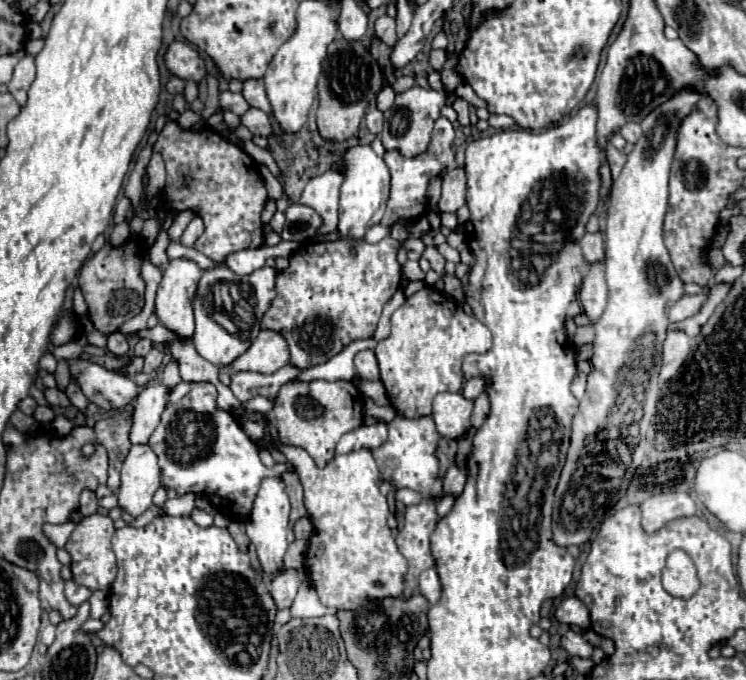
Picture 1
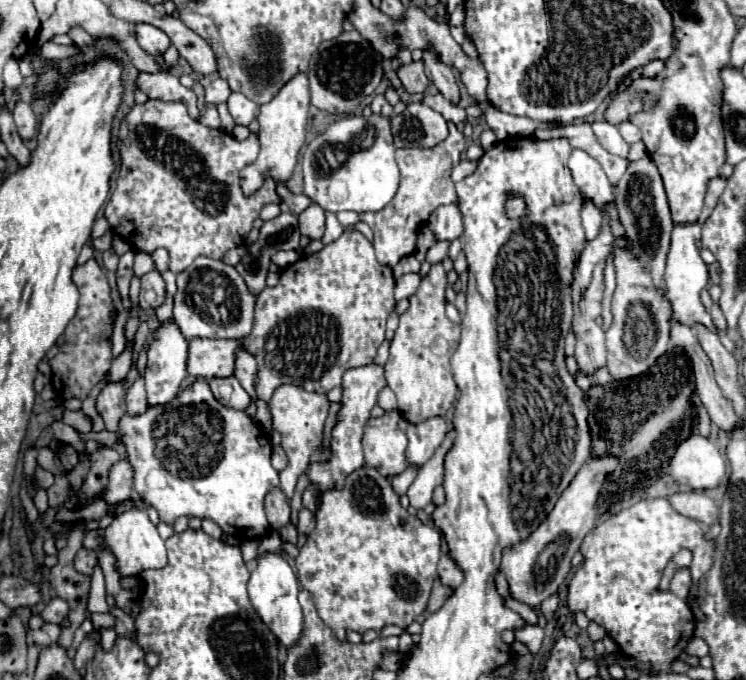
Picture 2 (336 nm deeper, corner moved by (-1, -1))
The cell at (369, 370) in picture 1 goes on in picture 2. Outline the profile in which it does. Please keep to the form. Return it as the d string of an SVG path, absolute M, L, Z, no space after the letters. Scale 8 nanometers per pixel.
M385 386L385 388L379 392L377 404L379 404L383 410L395 410L395 408L397 408L397 402L395 402L395 394L391 392L391 388L389 388L389 386Z

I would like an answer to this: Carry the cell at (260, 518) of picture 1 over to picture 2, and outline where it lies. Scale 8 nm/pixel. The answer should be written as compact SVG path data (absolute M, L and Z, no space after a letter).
M261 554L261 556L257 556L255 568L251 570L247 590L249 590L251 604L255 606L261 620L271 628L271 632L275 632L279 644L283 648L289 648L289 646L297 644L297 640L301 636L301 628L303 628L303 614L301 614L301 606L297 602L299 582L297 582L291 566L285 562L285 558L281 554Z

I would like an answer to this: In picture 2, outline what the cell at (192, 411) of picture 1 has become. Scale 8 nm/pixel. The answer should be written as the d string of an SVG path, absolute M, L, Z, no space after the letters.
M195 380L183 388L173 402L149 406L143 414L125 414L119 420L119 436L127 448L127 458L135 468L135 490L145 504L157 508L159 518L173 524L179 516L197 516L215 520L223 532L237 538L265 536L269 522L263 510L267 490L279 486L279 474L271 466L271 442L243 410L219 404L205 380Z

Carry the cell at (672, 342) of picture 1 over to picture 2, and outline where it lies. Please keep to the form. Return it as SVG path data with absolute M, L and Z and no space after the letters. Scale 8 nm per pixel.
M683 224L675 226L671 234L671 250L667 256L667 272L665 272L665 282L667 282L667 296L673 304L673 320L693 328L695 324L703 324L705 328L713 330L719 334L723 344L729 344L729 336L725 332L719 332L711 320L711 314L705 310L701 302L701 290L707 286L709 274L707 266L701 260L701 226L699 224Z

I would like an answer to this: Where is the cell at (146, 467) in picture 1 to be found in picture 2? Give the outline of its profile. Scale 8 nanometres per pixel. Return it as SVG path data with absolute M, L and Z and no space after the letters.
M131 508L123 514L117 514L113 524L105 530L105 542L113 550L117 558L117 568L119 574L135 576L143 568L163 568L167 566L167 552L165 552L165 542L159 536L155 524L149 520L145 508Z

